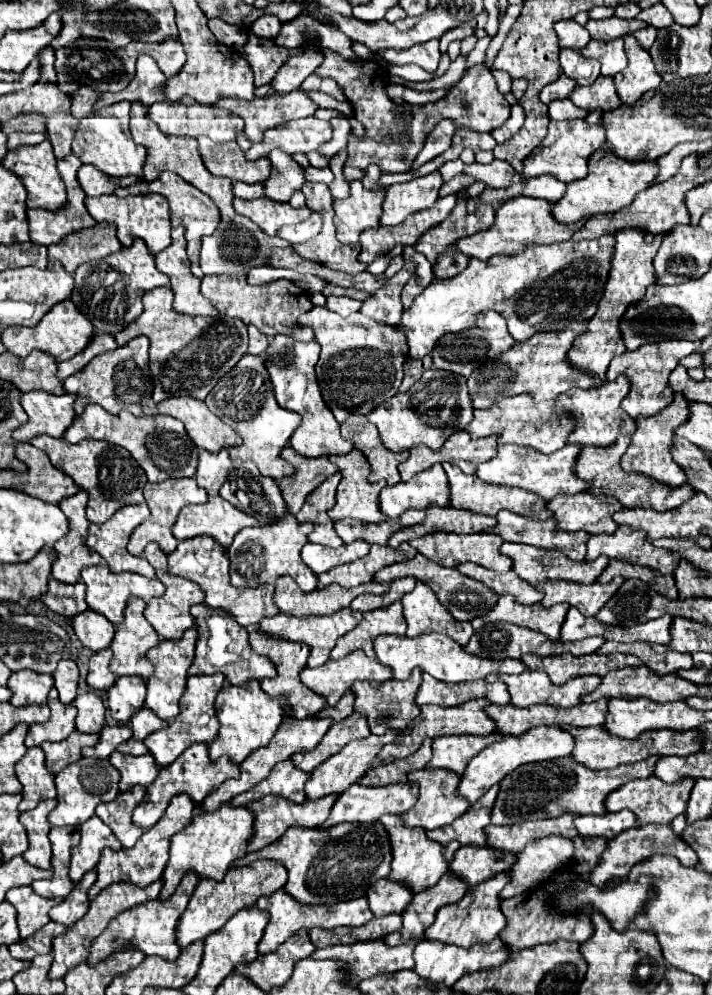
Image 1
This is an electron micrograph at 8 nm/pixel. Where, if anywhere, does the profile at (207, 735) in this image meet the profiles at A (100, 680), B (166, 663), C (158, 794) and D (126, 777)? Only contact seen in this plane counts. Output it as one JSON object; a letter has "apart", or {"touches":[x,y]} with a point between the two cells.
{"A":"apart","B":{"touches":[179,699]},"C":{"touches":[182,753]},"D":{"touches":[153,759]}}

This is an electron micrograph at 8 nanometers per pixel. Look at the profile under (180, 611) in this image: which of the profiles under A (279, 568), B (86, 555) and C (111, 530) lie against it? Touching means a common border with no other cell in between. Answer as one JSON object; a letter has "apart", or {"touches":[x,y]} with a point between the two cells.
{"A":"apart","B":"apart","C":{"touches":[151,565]}}

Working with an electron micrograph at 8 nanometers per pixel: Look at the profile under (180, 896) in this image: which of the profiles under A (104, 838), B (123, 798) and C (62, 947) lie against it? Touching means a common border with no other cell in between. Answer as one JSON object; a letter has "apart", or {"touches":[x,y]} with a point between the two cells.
{"A":"apart","B":"apart","C":{"touches":[112,919]}}

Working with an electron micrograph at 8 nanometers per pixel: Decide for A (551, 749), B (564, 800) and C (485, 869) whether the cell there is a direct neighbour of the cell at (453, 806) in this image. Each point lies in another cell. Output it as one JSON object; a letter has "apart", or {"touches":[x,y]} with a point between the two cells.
{"A":{"touches":[461,795]},"B":"apart","C":"apart"}

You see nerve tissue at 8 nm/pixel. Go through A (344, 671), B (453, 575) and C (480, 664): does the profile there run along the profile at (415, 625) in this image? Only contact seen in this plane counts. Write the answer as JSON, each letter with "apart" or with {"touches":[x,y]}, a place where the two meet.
{"A":"apart","B":{"touches":[441,602]},"C":{"touches":[436,632]}}

